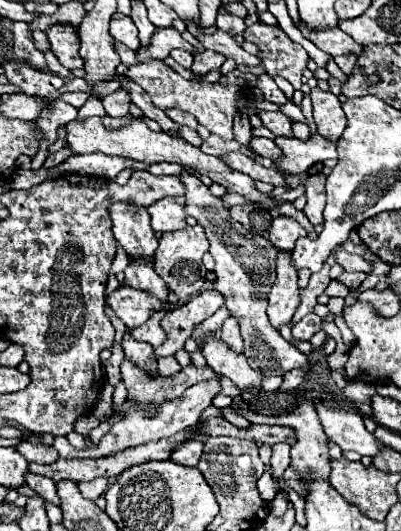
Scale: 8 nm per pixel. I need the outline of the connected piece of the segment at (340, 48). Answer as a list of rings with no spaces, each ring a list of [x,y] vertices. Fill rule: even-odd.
[[[328,28],[328,30],[320,30],[320,32],[312,32],[310,38],[320,50],[328,52],[330,56],[338,56],[338,54],[356,54],[360,56],[364,46],[360,46],[356,40],[348,38],[348,34],[344,34],[340,28]]]

